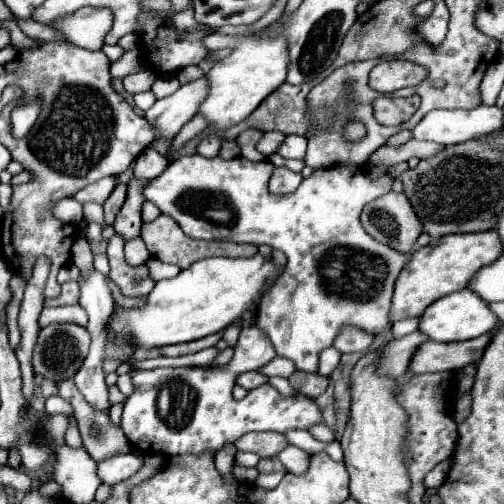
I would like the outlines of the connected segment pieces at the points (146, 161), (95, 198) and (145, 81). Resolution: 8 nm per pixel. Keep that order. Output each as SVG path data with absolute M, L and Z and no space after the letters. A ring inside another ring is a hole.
M149 146L135 160L135 178L153 180L167 168L167 164L169 164L167 158L161 156L153 146Z
M117 176L101 178L99 182L93 182L93 184L85 186L83 190L79 190L79 192L75 194L75 198L77 198L77 202L81 202L81 204L85 204L85 202L103 204L103 202L109 198L109 194L113 192L115 182L117 182Z
M137 72L131 74L123 80L123 86L129 94L137 94L137 92L145 92L151 90L151 84L155 82L155 72Z

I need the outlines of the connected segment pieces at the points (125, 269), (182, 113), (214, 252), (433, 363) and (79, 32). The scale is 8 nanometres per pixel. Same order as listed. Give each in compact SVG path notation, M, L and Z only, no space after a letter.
M117 234L109 240L109 246L107 246L107 256L111 266L109 278L121 288L125 296L147 296L153 290L155 282L149 278L147 266L133 268L125 262L123 244L125 244L123 238Z
M207 76L193 80L181 86L175 94L157 100L147 112L145 118L159 130L161 138L173 138L199 110L199 104L209 94Z
M159 214L153 222L143 224L143 232L141 232L143 242L147 244L147 250L161 262L167 264L175 264L181 270L189 268L193 262L201 260L201 258L209 258L209 256L229 256L229 258L241 258L241 256L253 256L257 252L257 246L253 244L235 244L229 240L195 240L185 236L185 232L177 226L177 222L165 214Z
M481 334L481 338L473 338L469 342L425 342L415 352L409 372L425 374L425 372L455 372L465 368L467 364L477 364L485 346L491 342L493 334Z
M85 6L69 14L69 18L57 18L57 22L49 22L49 28L65 34L65 40L89 50L101 50L105 34L111 30L111 26L113 12L109 8L93 6Z

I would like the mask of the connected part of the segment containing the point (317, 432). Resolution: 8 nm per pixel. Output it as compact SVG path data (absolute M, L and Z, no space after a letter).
M319 423L309 429L309 432L318 440L322 442L329 442L335 439L334 432L325 425L325 423Z

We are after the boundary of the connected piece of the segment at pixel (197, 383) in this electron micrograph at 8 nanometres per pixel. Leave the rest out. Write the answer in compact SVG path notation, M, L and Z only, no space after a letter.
M255 308L243 314L243 330L235 346L235 354L229 364L219 368L181 366L181 368L155 368L155 370L131 370L135 392L127 398L121 418L121 428L133 448L143 454L167 452L177 454L201 454L203 450L221 450L227 442L235 442L247 432L285 432L289 428L303 428L323 422L319 406L305 396L283 398L275 388L261 386L249 392L247 398L235 400L231 390L235 378L249 370L257 371L277 356L273 344L255 326Z

